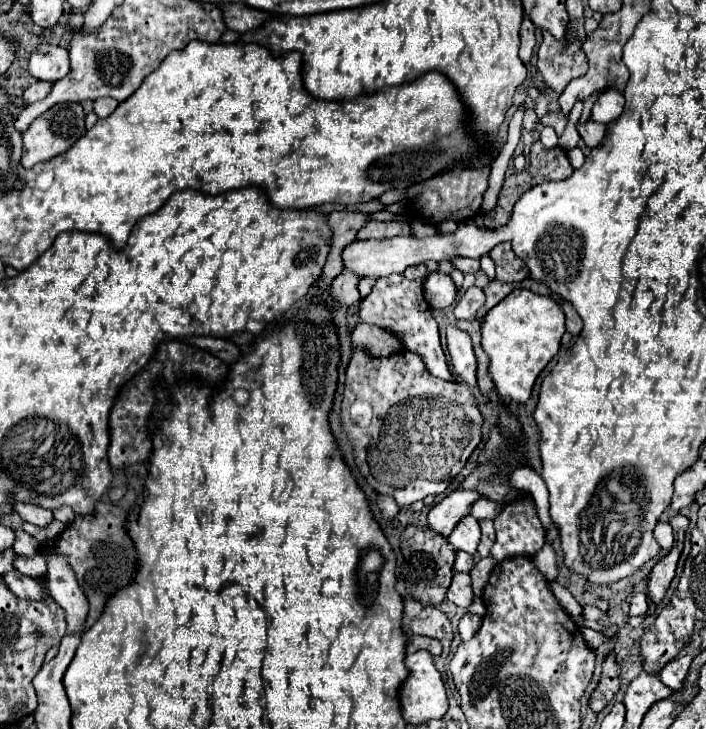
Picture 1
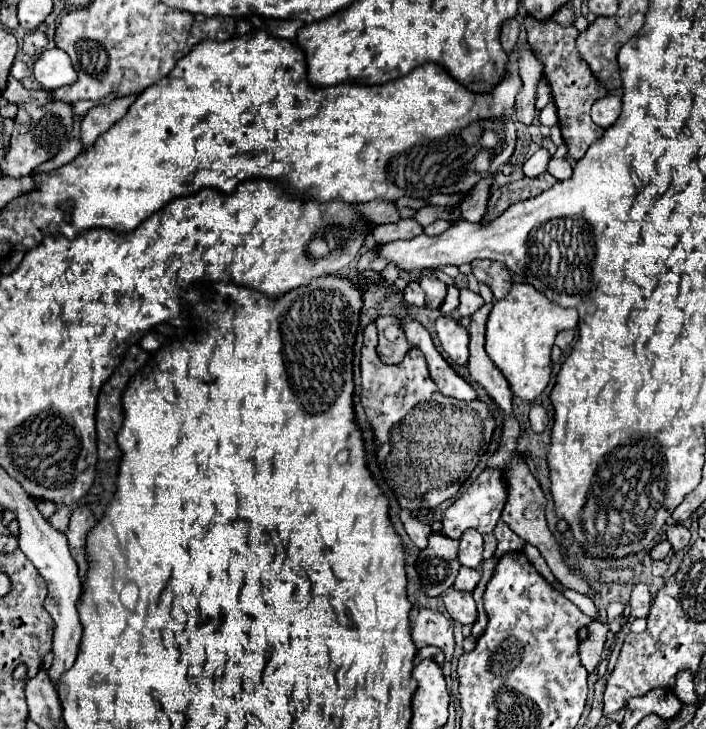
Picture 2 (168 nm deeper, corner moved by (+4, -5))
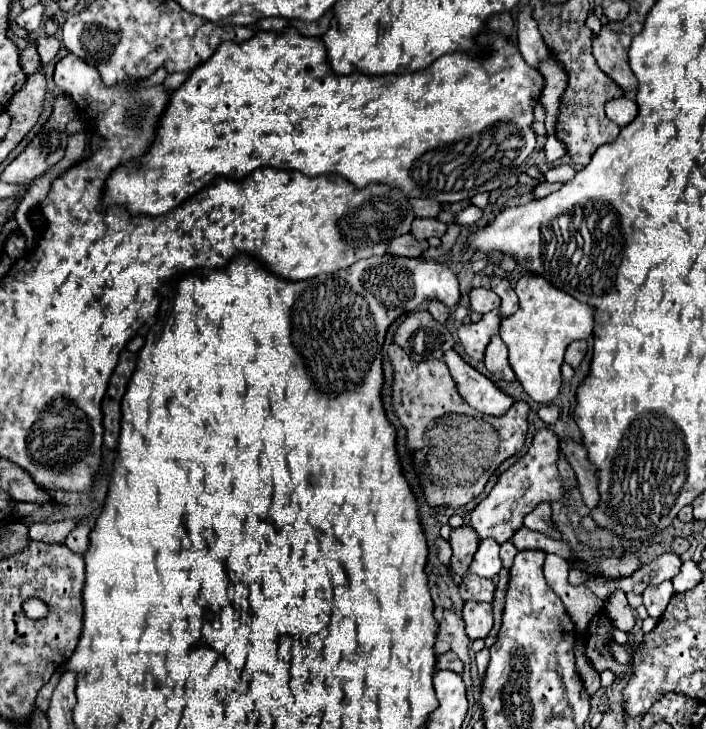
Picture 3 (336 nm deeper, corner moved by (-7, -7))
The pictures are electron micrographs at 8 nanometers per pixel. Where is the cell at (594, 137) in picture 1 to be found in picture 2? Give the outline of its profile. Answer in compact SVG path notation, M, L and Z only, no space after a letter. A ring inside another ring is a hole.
M563 6L547 20L535 20L533 16L527 16L525 30L527 30L529 44L533 46L535 54L543 62L543 74L551 84L551 94L557 106L557 116L559 116L559 128L561 128L563 142L567 144L569 156L573 160L581 160L587 148L603 136L603 130L591 120L590 111L595 100L603 98L607 90L603 88L601 82L597 82L589 64L579 56L577 46L575 46L579 30L575 28L573 22L575 22L573 8Z

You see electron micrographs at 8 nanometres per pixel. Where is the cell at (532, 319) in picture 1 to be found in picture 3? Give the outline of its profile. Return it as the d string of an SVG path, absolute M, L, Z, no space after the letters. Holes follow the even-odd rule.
M536 274L522 276L516 284L516 294L520 298L520 308L512 316L502 318L500 338L508 346L510 366L528 396L538 404L548 404L558 396L562 384L560 366L566 346L572 340L586 340L592 334L592 308L556 290L548 280Z

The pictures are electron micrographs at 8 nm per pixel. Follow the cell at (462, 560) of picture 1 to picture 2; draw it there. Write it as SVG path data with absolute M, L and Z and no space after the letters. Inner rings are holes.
M461 566L453 588L455 588L455 590L463 590L463 592L473 592L475 586L477 586L477 582L479 582L479 578L481 578L481 574L479 574L477 570Z

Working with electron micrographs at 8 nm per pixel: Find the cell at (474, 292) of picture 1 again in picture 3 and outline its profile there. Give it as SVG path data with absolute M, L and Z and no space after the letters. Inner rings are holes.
M472 288L468 296L470 296L470 310L472 312L486 314L486 312L500 306L500 298L492 290L486 290L486 288Z

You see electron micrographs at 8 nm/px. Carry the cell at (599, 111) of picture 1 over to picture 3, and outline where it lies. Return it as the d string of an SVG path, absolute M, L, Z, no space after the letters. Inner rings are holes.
M626 96L610 100L606 104L606 116L608 116L608 120L616 122L620 128L628 126L636 118L636 114L638 114L636 102L630 100L630 98L626 98Z

